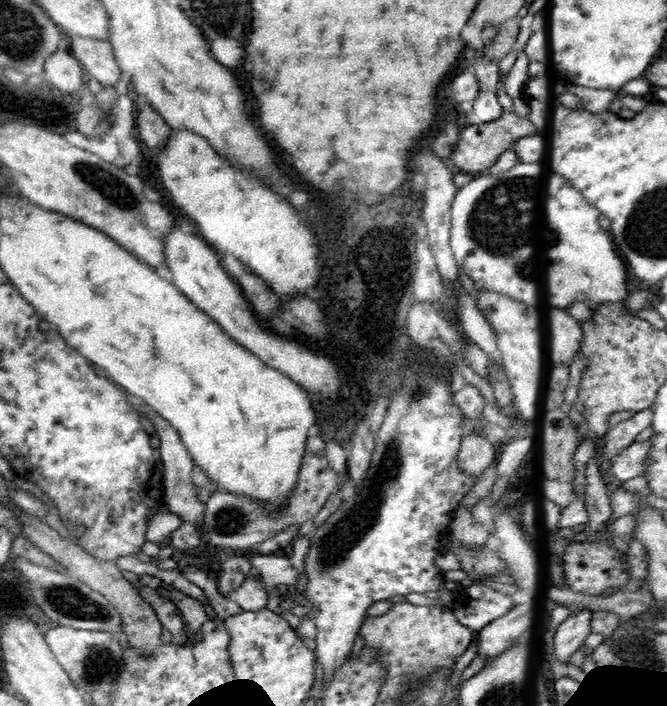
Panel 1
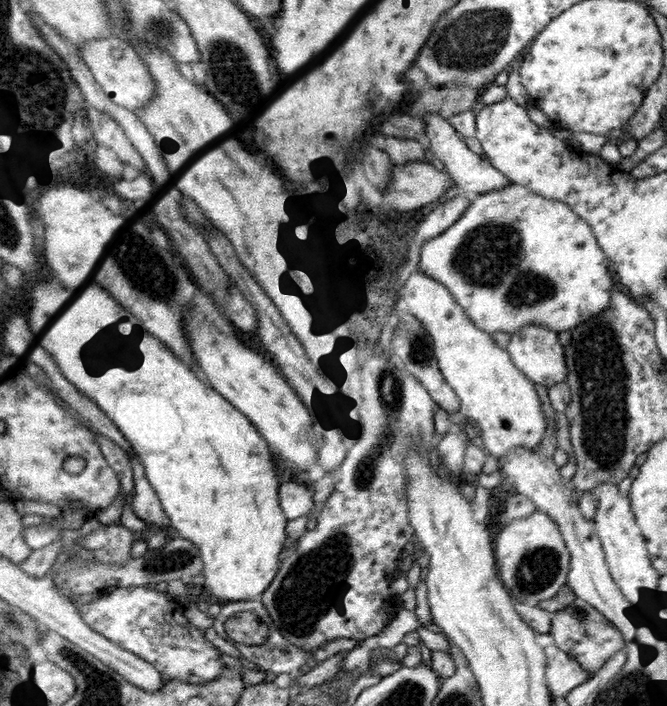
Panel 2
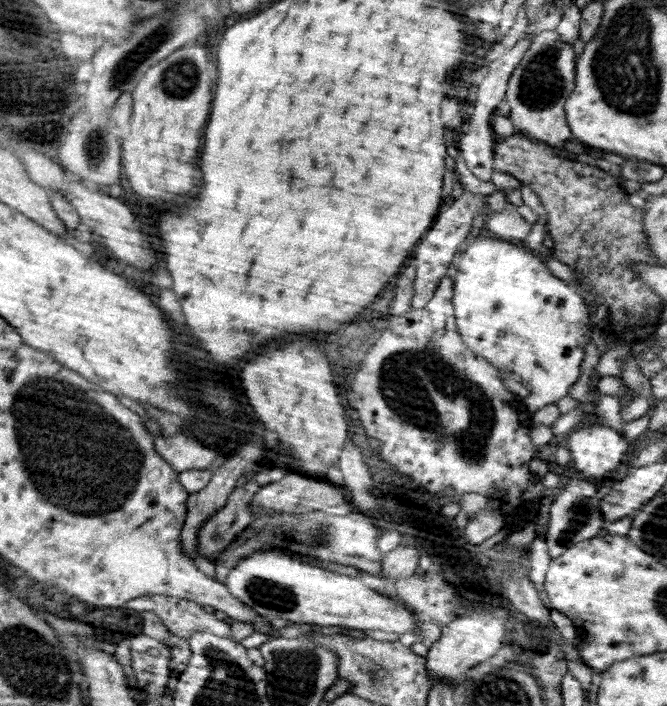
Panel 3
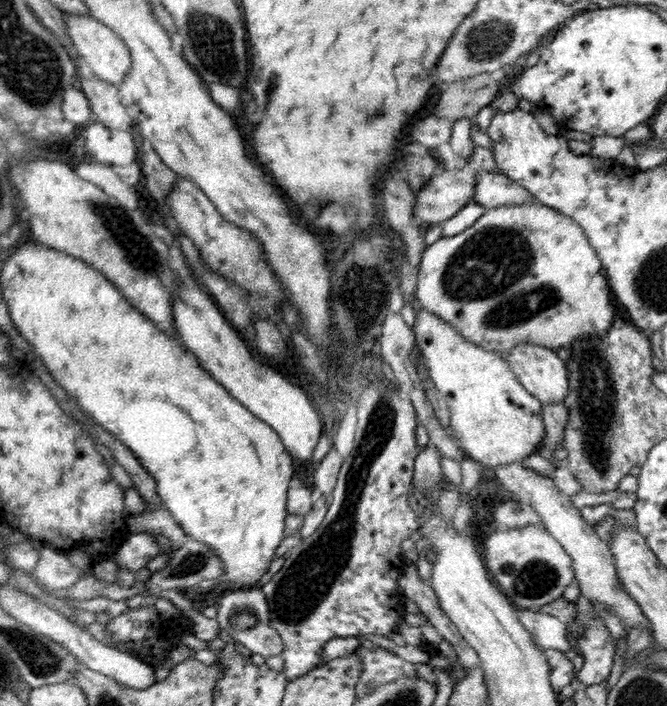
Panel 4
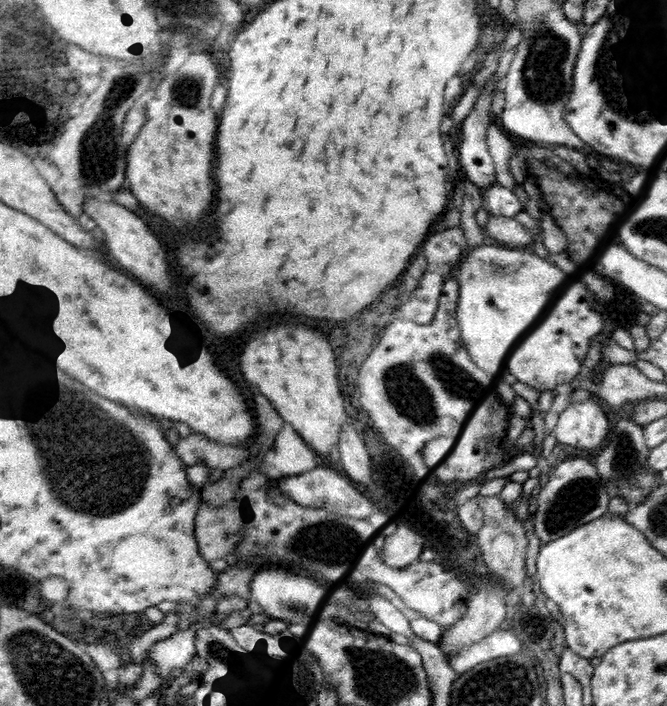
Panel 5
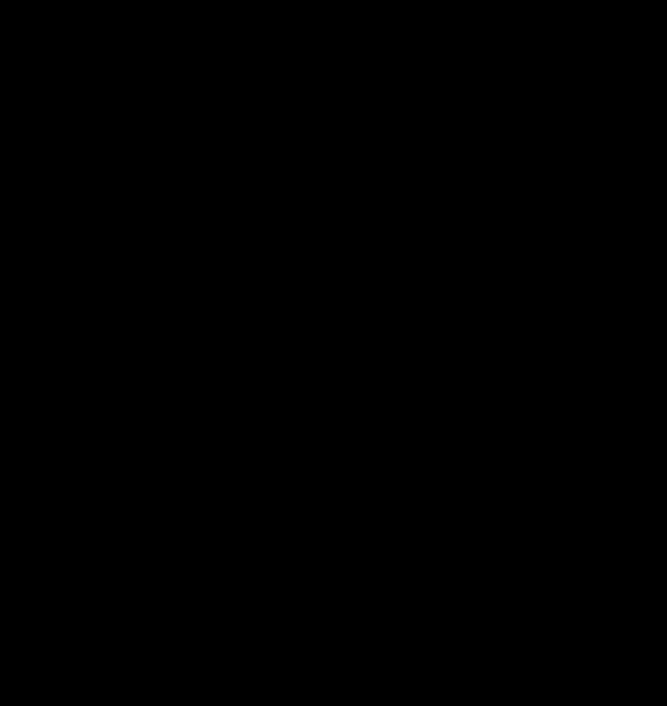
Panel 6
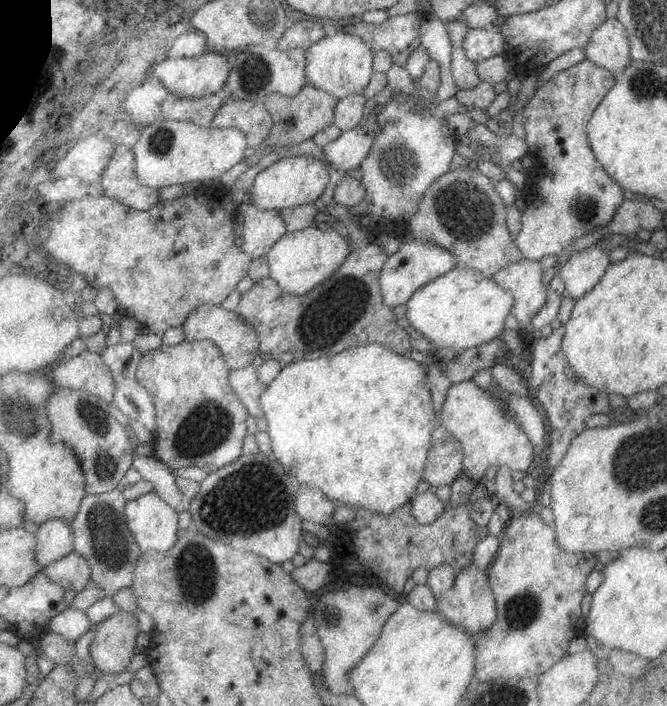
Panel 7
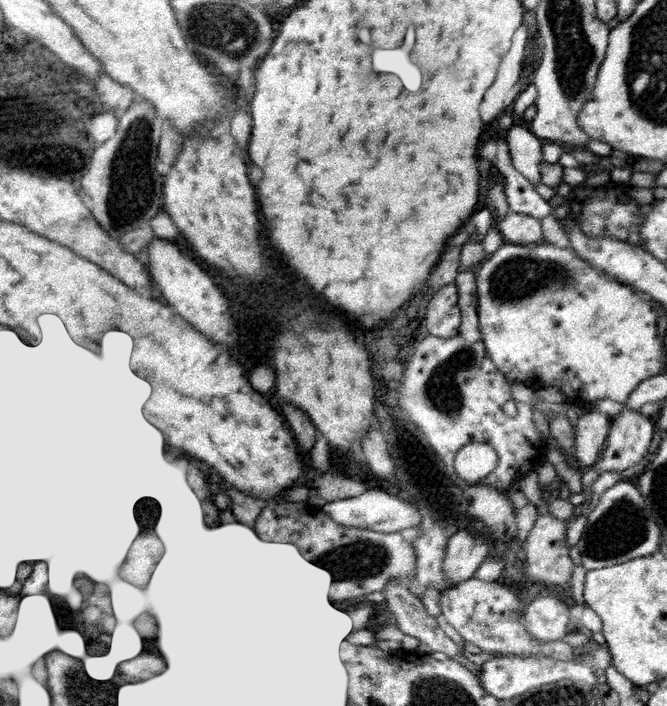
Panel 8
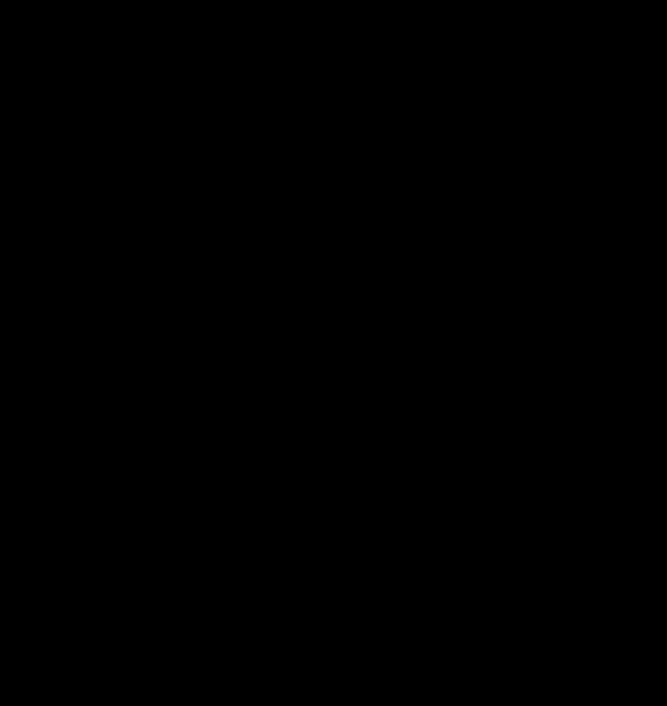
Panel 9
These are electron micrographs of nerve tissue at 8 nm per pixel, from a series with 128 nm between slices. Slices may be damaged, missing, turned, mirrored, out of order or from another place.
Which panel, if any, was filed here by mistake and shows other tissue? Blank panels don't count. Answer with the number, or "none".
7

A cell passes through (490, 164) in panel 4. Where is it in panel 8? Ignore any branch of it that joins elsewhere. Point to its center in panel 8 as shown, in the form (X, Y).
(517, 229)

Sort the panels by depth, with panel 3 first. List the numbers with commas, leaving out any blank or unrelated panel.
3, 5, 8, 1, 4, 2

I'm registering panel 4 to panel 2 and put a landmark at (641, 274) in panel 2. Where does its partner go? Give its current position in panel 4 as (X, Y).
(631, 274)

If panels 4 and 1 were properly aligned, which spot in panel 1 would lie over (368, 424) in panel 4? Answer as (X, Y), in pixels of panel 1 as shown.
(410, 381)

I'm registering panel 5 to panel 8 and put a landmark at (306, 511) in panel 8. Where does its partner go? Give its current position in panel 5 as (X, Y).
(273, 482)

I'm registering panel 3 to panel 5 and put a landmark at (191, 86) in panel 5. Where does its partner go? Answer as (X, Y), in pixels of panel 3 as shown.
(182, 81)

